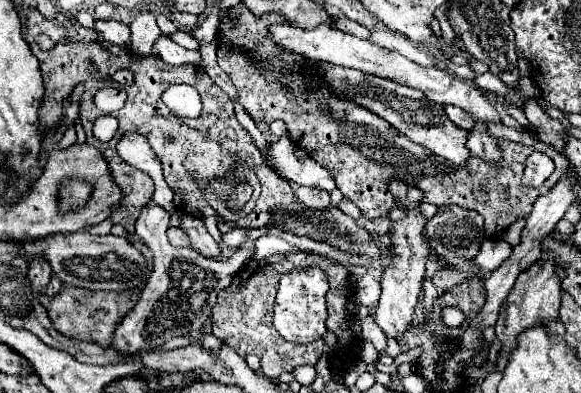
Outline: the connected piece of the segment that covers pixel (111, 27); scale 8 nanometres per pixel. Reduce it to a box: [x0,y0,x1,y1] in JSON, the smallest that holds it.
[95,21,131,47]

